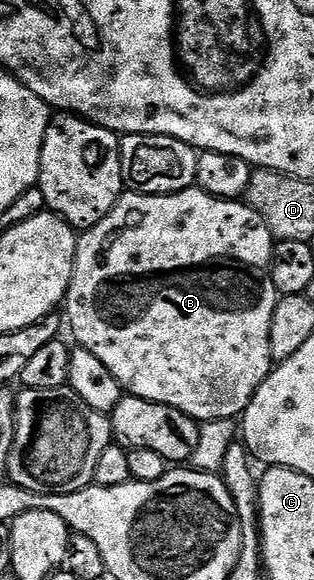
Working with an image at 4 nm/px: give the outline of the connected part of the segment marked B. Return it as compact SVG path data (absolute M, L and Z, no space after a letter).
M197 186L189 187L187 191L177 191L171 195L123 194L118 203L99 223L94 227L81 232L78 248L76 249L76 257L74 258L74 276L72 277L70 288L68 289L68 293L64 300L64 319L68 324L68 331L71 331L71 333L74 334L74 339L78 342L75 344L77 344L81 350L92 353L92 357L99 359L104 365L104 369L108 369L108 373L112 373L112 377L116 377L116 381L121 385L123 392L125 392L126 395L135 395L144 401L168 405L172 409L184 413L199 424L207 423L208 421L216 421L217 419L237 420L240 413L245 411L246 406L252 401L256 389L260 389L260 385L268 378L272 370L272 360L270 357L270 330L272 329L272 313L276 309L276 305L280 298L276 285L272 281L272 273L270 272L270 262L274 256L275 242L274 234L268 229L266 222L264 222L264 220L262 220L245 202L235 201L233 199L218 199L215 195L209 195L206 191L199 191Z

